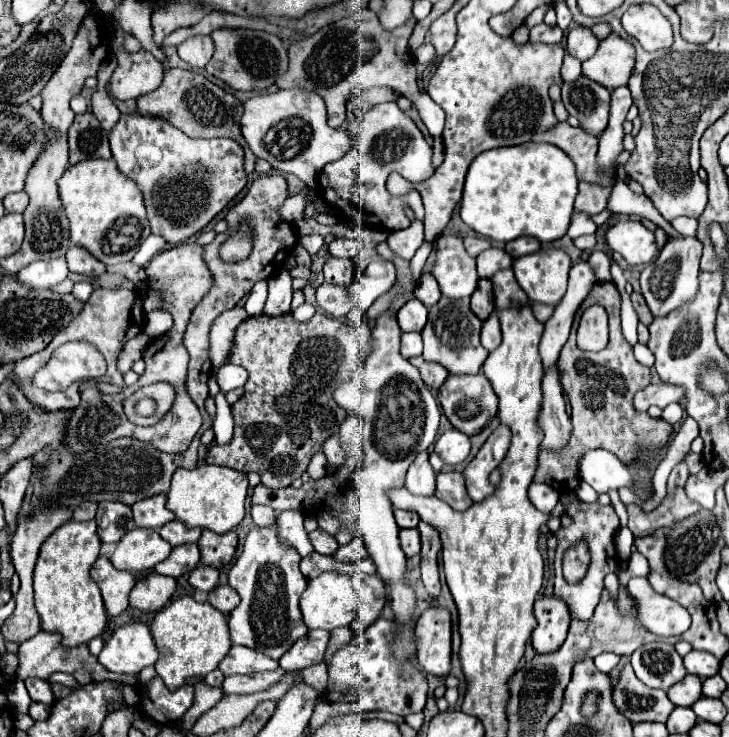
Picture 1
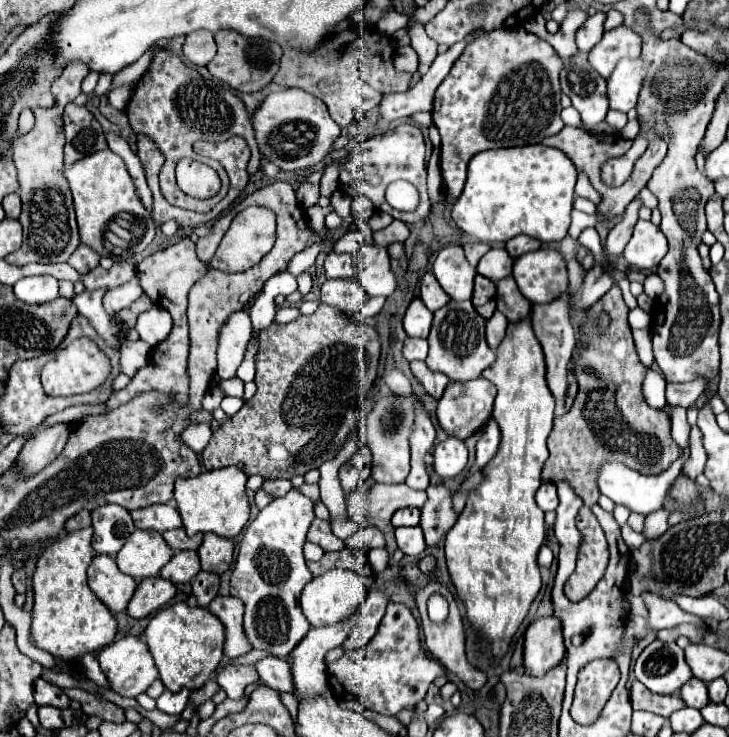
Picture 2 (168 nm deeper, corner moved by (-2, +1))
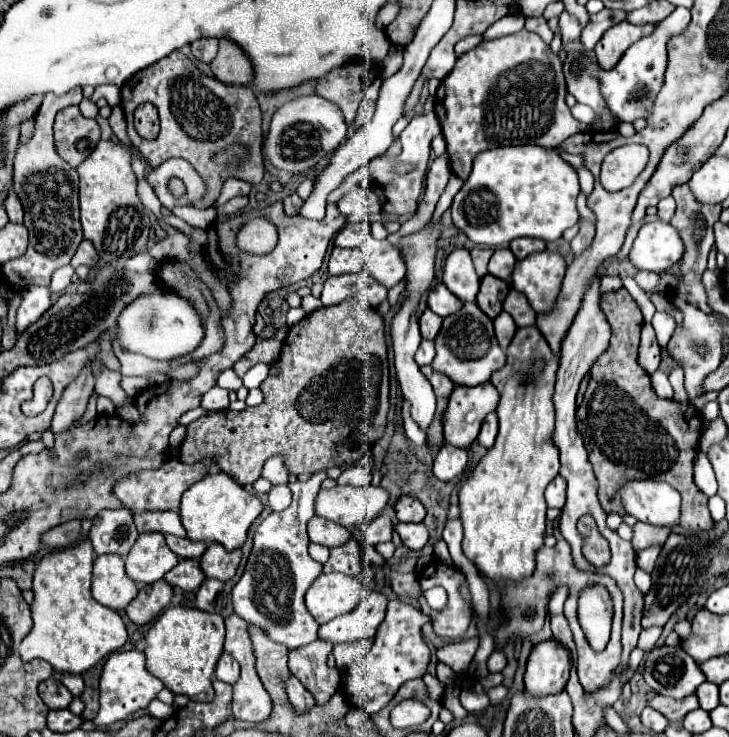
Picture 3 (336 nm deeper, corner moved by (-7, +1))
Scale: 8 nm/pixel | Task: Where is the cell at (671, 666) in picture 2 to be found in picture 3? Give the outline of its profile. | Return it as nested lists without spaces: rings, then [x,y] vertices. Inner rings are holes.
[[[659,646],[647,652],[643,666],[643,680],[657,694],[671,698],[685,698],[695,694],[697,686],[705,682],[699,664],[683,652],[681,646]]]

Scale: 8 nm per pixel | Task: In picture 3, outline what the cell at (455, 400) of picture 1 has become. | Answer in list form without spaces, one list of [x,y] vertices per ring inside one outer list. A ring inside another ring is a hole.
[[[491,382],[479,386],[455,386],[449,398],[449,406],[443,414],[445,442],[459,448],[469,448],[489,412],[495,412],[499,404],[499,392]]]

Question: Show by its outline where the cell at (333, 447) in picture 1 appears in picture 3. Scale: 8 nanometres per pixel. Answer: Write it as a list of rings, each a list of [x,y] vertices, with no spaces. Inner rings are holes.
[[[349,466],[343,470],[343,474],[337,478],[337,484],[339,486],[345,486],[345,484],[351,484],[351,486],[365,486],[369,484],[371,478],[369,478],[369,470],[365,466]]]

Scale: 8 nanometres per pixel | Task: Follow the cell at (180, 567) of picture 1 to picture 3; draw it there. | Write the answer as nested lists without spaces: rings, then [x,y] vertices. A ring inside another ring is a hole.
[[[179,560],[179,564],[165,574],[165,580],[171,586],[179,586],[191,592],[201,586],[201,582],[205,580],[205,574],[199,566],[199,560]]]

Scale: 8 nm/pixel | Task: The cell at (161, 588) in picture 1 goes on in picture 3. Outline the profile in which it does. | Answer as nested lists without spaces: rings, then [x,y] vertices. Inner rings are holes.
[[[159,580],[151,586],[143,586],[135,596],[135,600],[127,606],[129,620],[139,626],[151,622],[161,614],[161,610],[169,606],[171,596],[173,596],[173,588],[165,580]]]

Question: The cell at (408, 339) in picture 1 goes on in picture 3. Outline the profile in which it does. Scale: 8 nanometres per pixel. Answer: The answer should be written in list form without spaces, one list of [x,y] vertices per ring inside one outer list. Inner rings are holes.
[[[423,340],[421,346],[419,346],[419,350],[417,350],[417,354],[415,354],[415,362],[417,362],[419,366],[423,366],[423,364],[431,364],[433,356],[435,356],[433,342],[431,342],[431,340]]]

